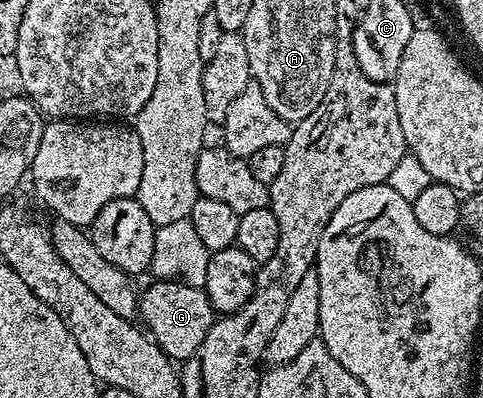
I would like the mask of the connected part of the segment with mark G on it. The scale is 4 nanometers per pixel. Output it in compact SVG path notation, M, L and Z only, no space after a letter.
M156 280L152 283L153 286L143 287L140 295L138 318L143 329L167 358L183 360L194 356L214 321L208 293L179 280Z

